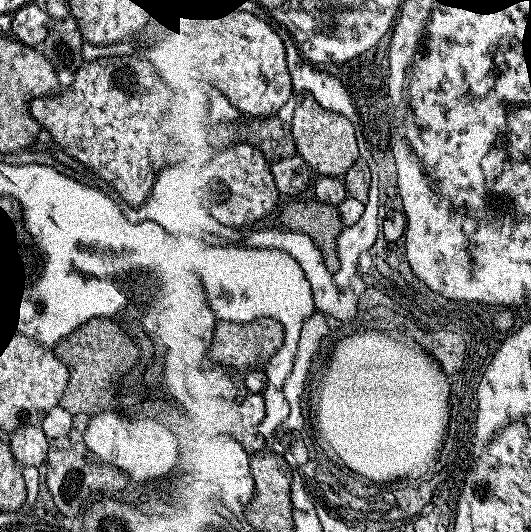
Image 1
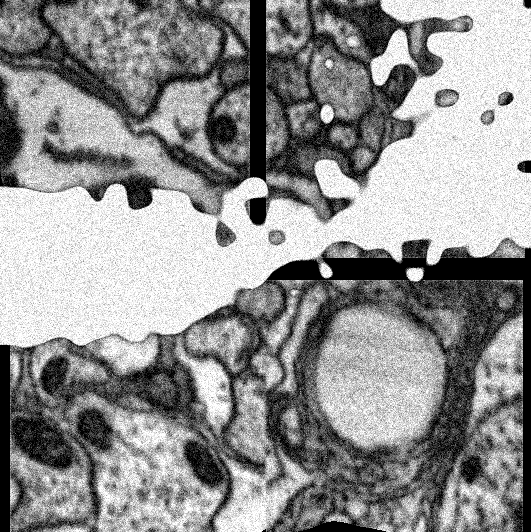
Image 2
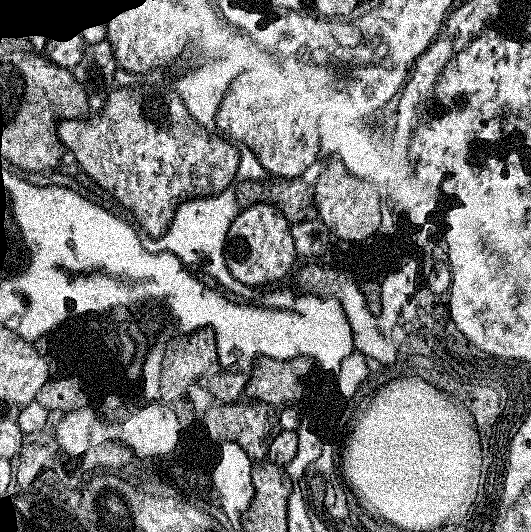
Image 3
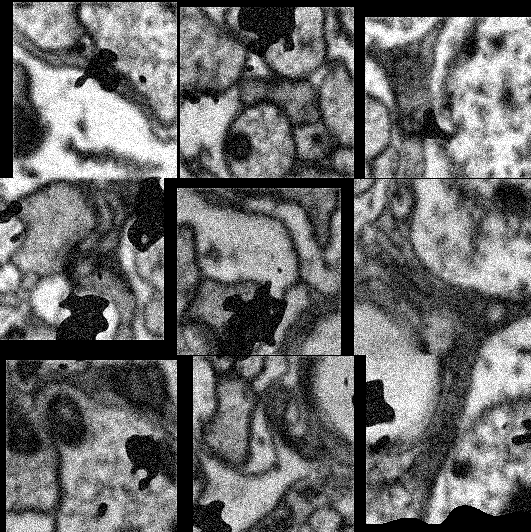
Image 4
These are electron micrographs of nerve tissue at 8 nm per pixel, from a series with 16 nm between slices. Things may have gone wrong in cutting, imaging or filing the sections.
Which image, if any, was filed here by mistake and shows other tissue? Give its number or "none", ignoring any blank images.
none

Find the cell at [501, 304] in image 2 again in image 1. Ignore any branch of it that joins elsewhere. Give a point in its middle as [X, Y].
[505, 320]

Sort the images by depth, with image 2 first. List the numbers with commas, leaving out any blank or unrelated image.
2, 1, 4, 3

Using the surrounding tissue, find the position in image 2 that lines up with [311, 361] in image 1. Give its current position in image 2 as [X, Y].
[308, 328]

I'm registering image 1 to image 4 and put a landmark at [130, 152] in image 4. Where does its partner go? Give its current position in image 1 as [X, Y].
[103, 239]

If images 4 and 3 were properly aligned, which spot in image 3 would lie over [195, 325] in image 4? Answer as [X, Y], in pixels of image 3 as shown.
[254, 403]

